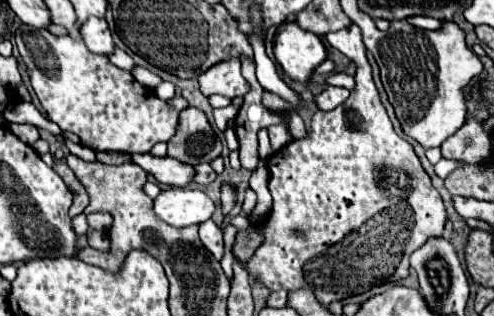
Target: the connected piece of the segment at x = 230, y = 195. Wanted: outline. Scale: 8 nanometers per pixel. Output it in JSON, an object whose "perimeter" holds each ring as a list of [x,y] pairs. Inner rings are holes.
{"perimeter":[[[225,184],[221,188],[221,204],[223,204],[223,214],[227,214],[235,206],[235,188],[231,184]]]}

